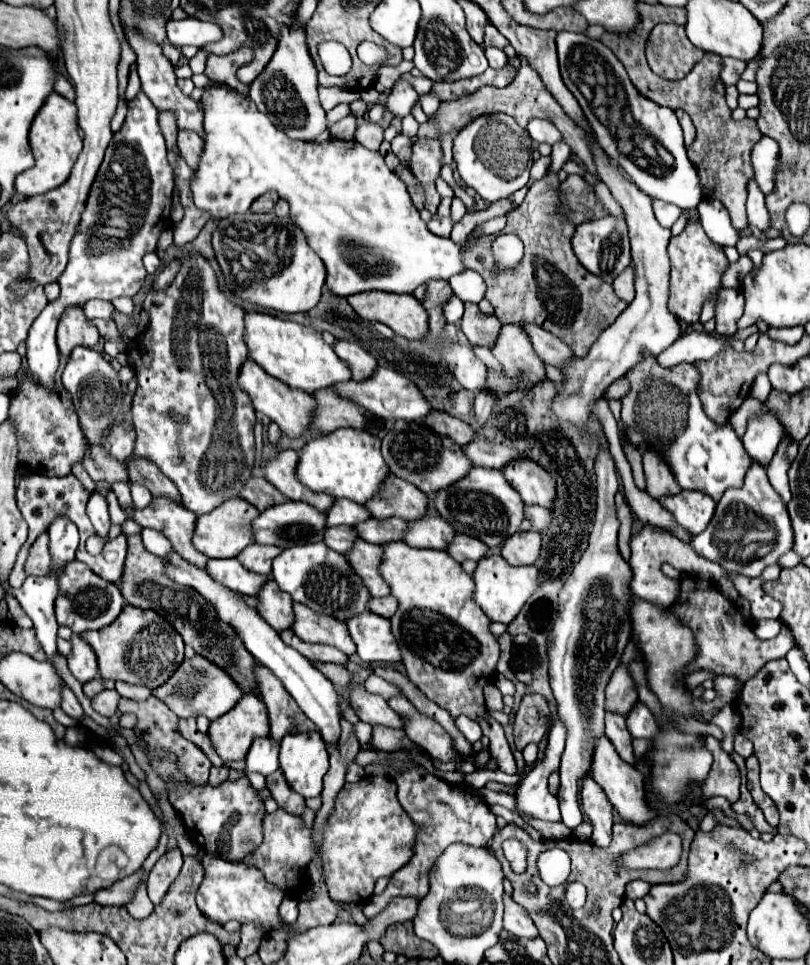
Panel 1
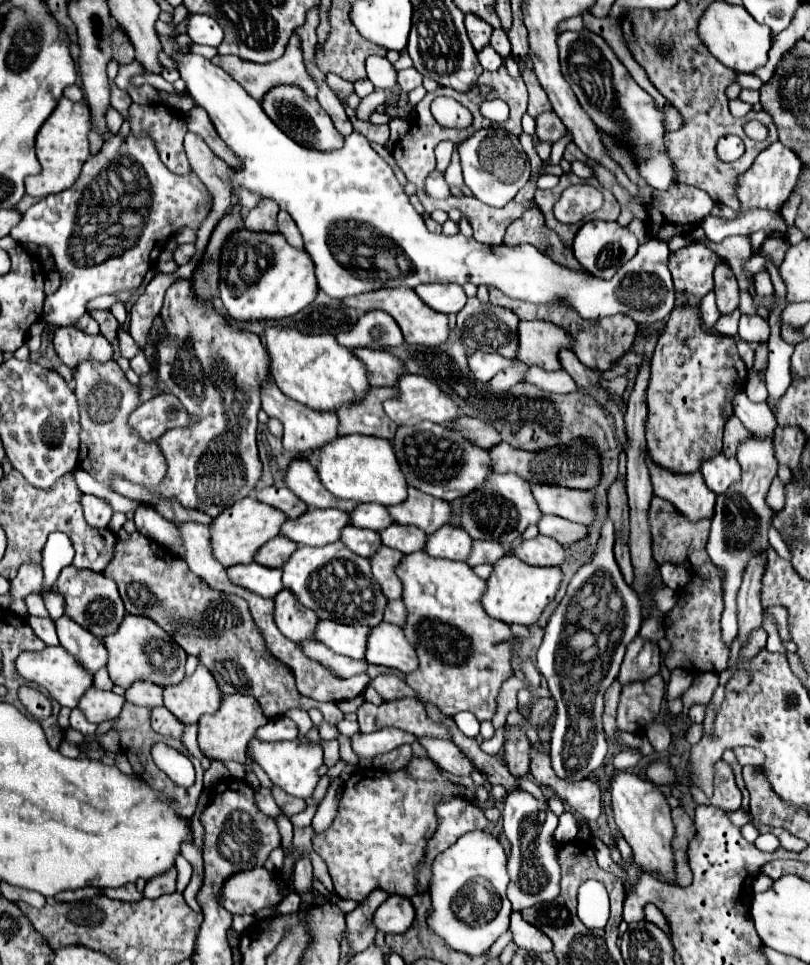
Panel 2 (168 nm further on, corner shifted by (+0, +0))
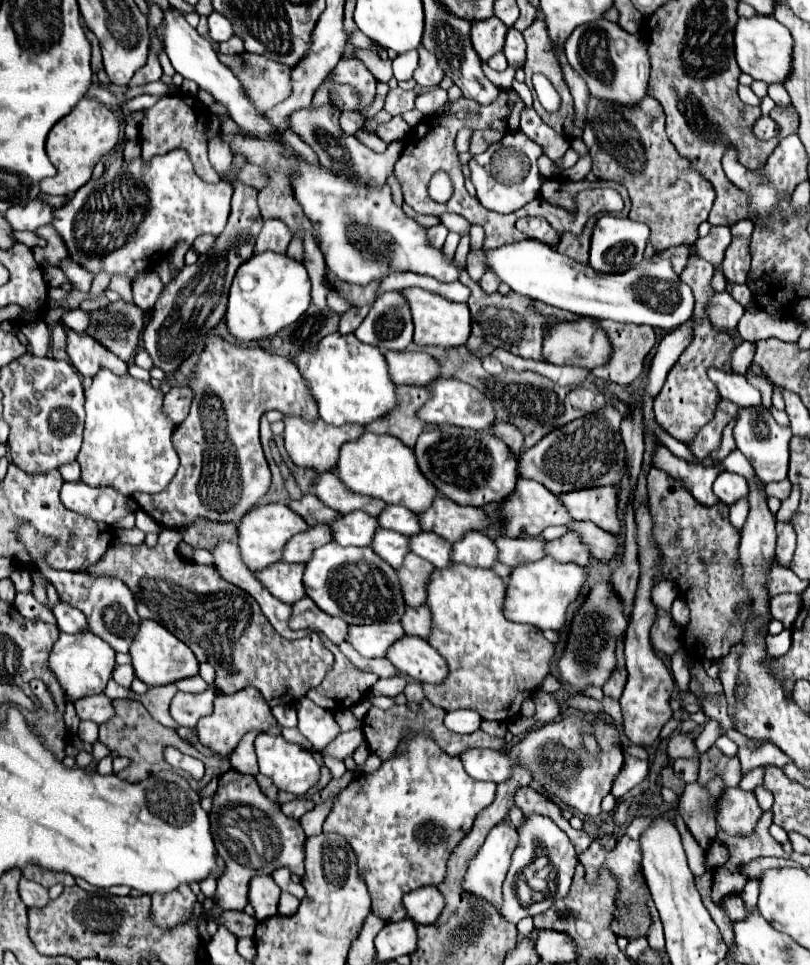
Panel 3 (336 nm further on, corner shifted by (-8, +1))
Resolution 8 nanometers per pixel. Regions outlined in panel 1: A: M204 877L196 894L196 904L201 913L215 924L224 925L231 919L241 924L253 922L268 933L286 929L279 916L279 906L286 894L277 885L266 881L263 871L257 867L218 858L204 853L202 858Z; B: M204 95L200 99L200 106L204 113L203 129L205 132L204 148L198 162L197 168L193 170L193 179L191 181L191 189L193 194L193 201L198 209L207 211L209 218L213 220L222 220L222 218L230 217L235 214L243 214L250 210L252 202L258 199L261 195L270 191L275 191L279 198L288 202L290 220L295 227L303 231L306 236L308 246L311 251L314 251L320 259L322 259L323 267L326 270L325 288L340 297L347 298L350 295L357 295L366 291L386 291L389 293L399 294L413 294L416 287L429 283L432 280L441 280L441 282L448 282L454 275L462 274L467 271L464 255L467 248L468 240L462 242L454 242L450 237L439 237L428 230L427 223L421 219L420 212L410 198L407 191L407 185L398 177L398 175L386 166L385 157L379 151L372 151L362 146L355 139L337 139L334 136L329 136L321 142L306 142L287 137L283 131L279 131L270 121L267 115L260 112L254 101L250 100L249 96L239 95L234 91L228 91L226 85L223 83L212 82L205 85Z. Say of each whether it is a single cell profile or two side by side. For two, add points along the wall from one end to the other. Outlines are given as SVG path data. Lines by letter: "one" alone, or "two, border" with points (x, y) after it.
A: one
B: one

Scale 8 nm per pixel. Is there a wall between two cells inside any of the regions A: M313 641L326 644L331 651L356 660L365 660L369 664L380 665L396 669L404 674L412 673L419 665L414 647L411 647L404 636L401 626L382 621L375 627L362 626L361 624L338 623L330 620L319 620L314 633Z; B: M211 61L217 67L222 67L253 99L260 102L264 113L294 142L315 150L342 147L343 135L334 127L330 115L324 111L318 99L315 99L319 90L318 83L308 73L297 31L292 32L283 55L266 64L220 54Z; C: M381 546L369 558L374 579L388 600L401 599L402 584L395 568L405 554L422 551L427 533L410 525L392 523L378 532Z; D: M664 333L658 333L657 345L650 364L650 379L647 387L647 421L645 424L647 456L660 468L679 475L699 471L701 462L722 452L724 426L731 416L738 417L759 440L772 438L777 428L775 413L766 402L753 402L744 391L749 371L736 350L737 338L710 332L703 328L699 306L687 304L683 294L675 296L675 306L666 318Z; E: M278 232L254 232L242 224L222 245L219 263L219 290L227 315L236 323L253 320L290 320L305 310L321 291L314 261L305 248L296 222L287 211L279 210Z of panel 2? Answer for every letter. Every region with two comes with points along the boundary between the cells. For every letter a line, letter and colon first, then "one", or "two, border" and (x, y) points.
A: two, border (371, 628), (366, 639), (365, 659)
B: two, border (314, 98), (310, 97), (297, 85), (282, 83), (272, 86), (263, 95), (260, 102)
C: two, border (381, 546), (396, 548), (404, 554)
D: two, border (743, 391), (739, 392), (732, 399), (733, 415)
E: two, border (278, 232), (292, 246), (302, 248)

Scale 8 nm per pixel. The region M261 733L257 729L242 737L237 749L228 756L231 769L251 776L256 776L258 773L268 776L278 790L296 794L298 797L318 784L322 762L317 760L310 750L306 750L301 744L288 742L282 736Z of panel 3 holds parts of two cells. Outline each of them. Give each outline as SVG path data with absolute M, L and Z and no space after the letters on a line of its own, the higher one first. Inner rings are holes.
M257 729L246 733L245 737L242 737L237 749L234 749L233 753L228 756L228 758L230 758L229 764L231 765L231 769L242 774L250 774L251 776L258 775L259 766L255 754L254 741L261 733L262 732Z
M259 734L254 741L255 754L259 766L259 773L268 776L278 790L296 794L300 797L318 784L321 777L322 762L317 760L310 750L301 744L288 742L282 736Z

